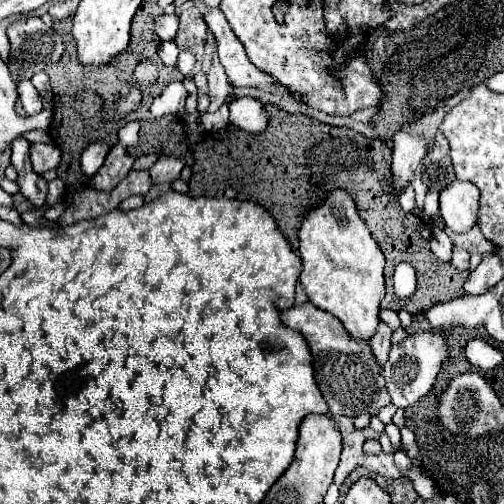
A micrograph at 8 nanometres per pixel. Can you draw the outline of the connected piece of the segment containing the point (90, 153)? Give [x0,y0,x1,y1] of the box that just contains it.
[81,142,109,178]

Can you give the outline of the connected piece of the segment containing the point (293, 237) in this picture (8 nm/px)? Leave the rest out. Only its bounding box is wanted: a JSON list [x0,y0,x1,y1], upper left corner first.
[189,104,470,314]

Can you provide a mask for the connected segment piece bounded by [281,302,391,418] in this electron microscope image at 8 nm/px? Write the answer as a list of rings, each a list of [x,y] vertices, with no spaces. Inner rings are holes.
[[[311,302],[295,304],[293,308],[283,310],[281,320],[287,328],[299,330],[305,336],[313,354],[315,380],[323,398],[329,404],[329,414],[351,418],[359,414],[377,416],[383,406],[391,404],[391,396],[385,388],[383,366],[377,364],[367,340],[353,340],[335,316],[313,306]]]

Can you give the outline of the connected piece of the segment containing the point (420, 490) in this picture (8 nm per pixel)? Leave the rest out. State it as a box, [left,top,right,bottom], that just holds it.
[407,466,437,500]

